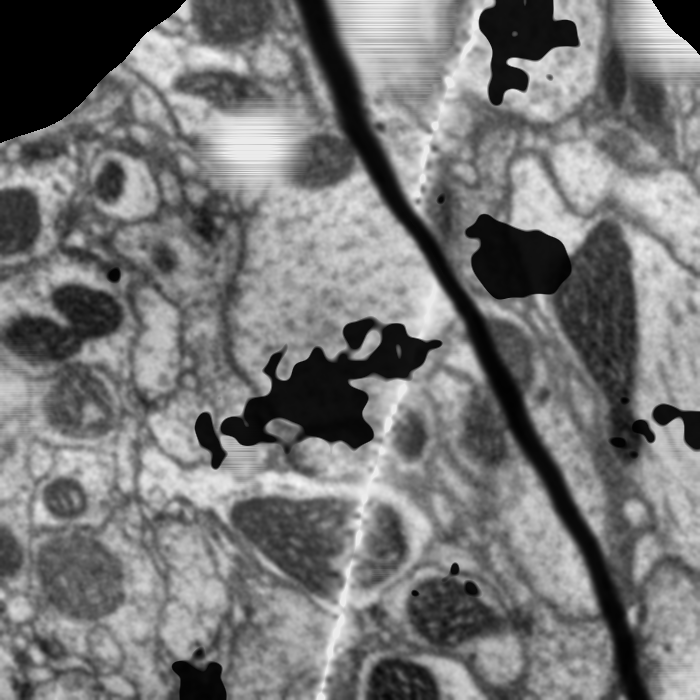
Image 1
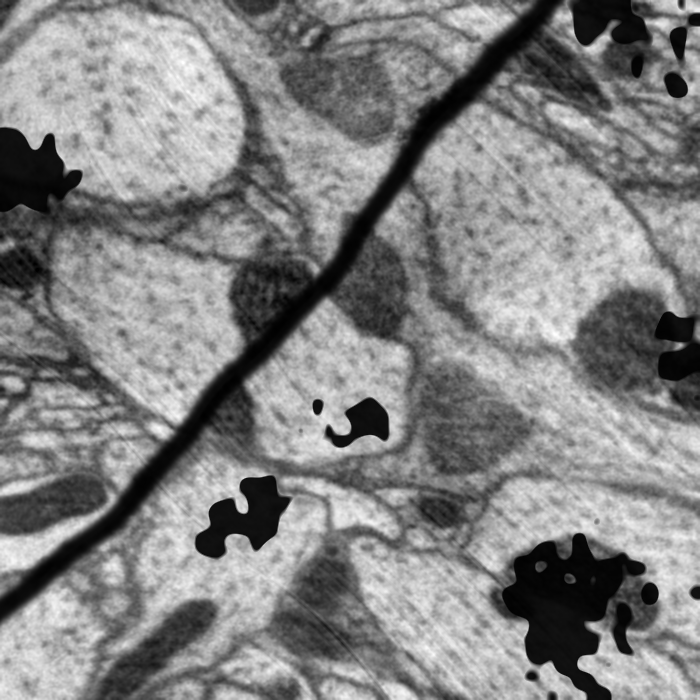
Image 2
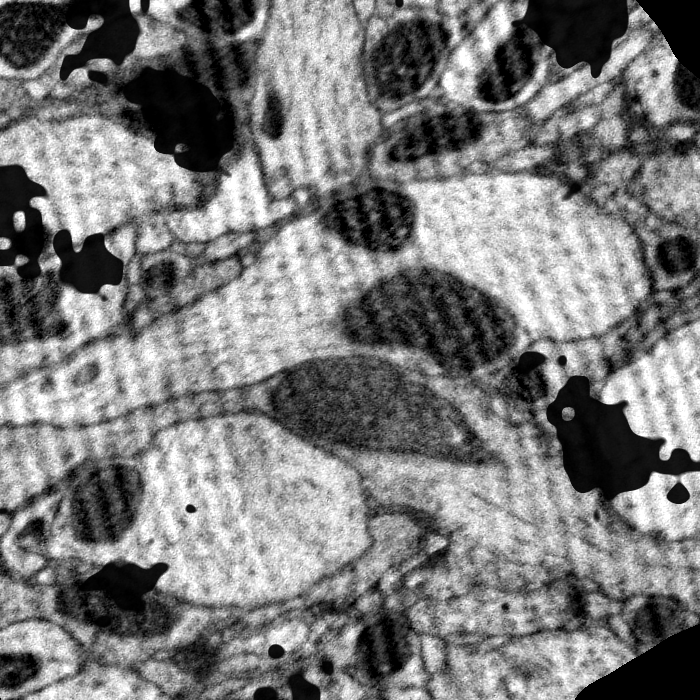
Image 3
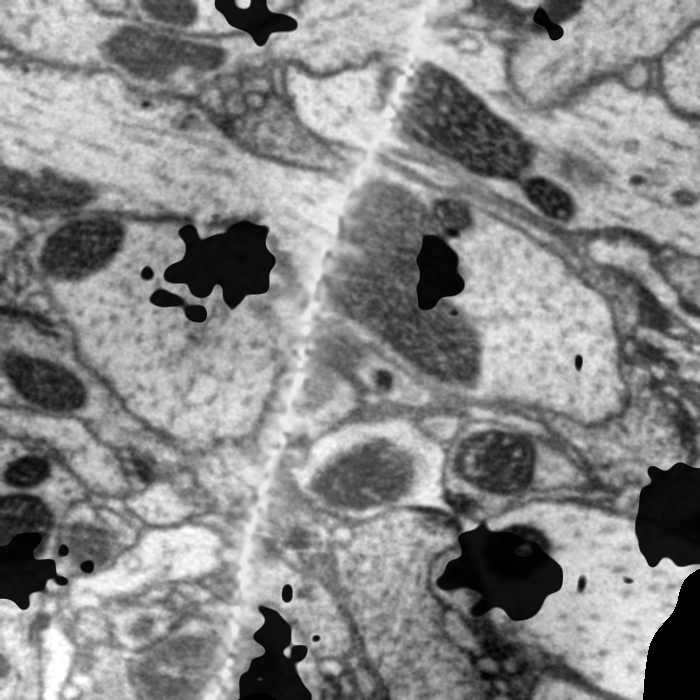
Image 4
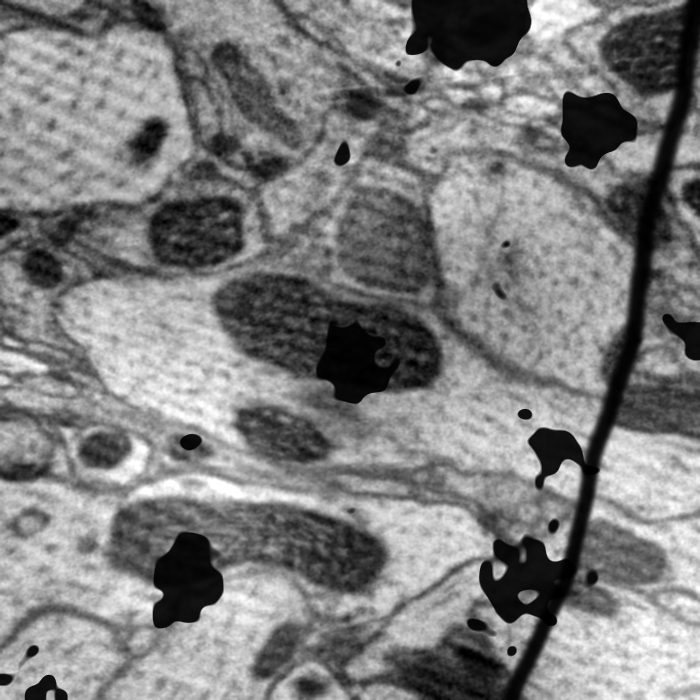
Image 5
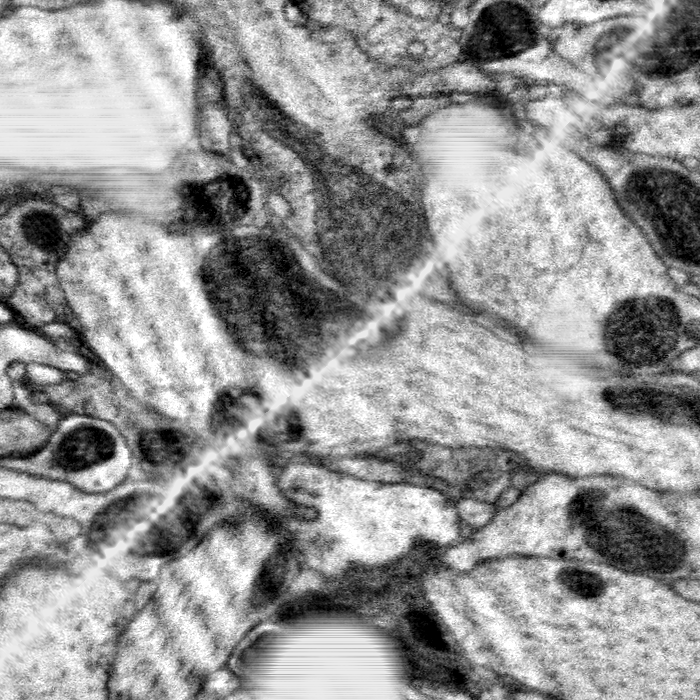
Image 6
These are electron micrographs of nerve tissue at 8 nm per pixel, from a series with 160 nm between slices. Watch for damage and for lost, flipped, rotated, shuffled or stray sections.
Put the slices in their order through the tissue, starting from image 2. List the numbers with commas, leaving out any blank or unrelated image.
2, 3, 6, 5, 4, 1

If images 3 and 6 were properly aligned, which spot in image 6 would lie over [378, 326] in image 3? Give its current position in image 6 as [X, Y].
[314, 306]

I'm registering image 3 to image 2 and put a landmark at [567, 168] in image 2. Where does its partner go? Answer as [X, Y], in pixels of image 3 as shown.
[244, 605]

